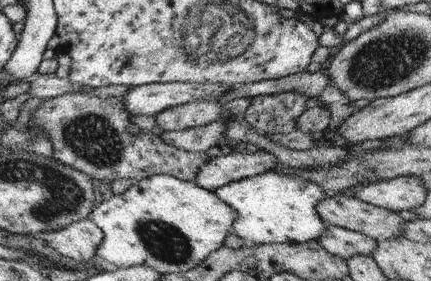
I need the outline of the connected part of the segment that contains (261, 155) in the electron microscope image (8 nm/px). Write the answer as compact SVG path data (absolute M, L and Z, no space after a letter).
M233 150L226 156L211 158L202 164L196 172L194 184L208 192L215 192L226 184L276 170L278 164L276 156L270 152L260 150L252 154L240 154Z

